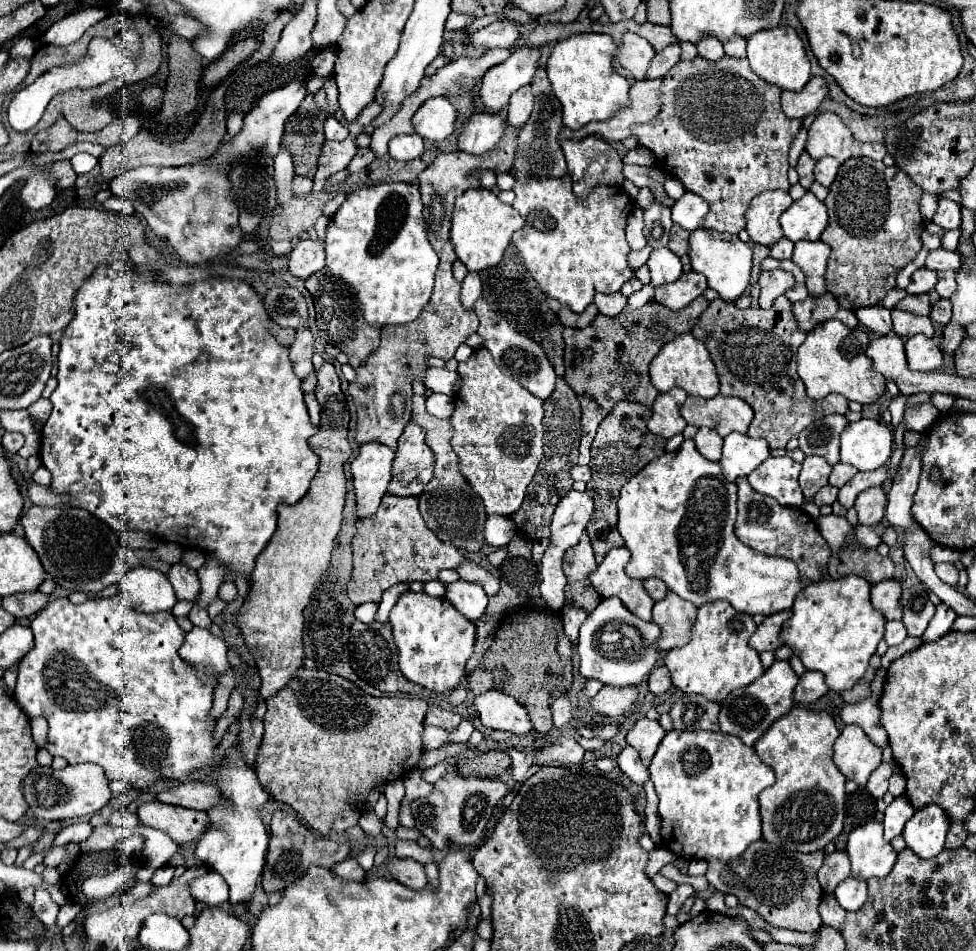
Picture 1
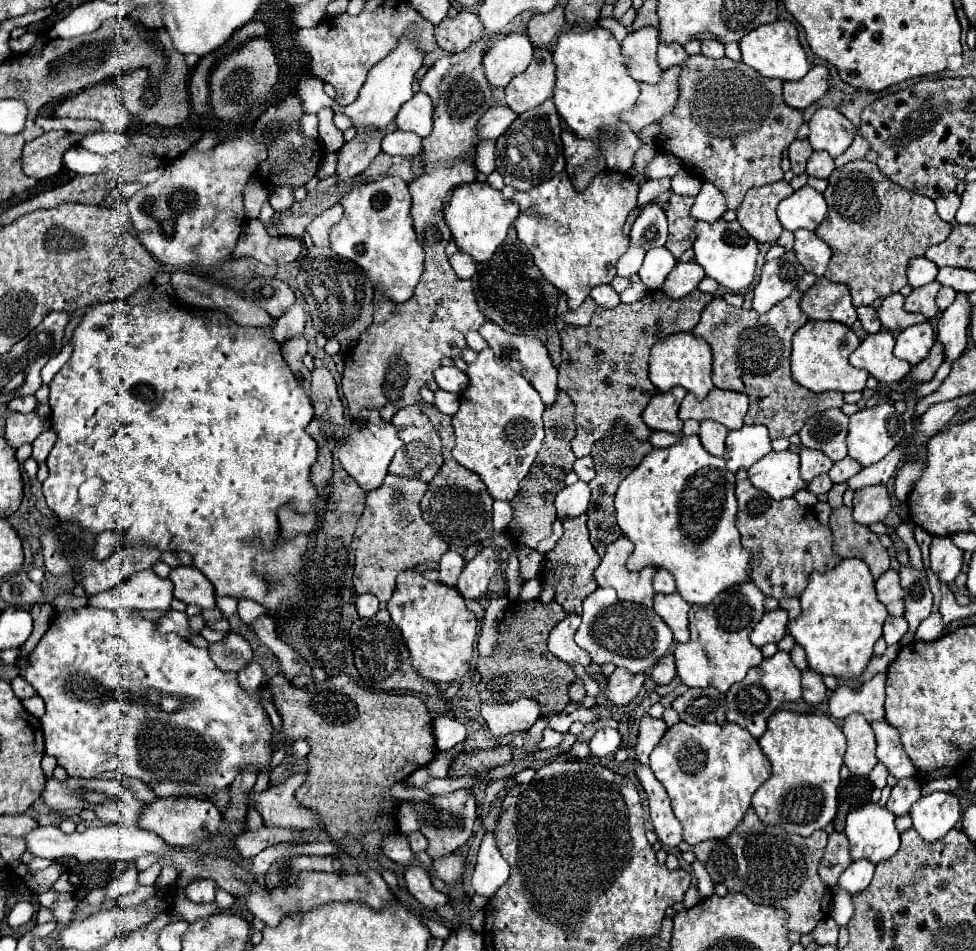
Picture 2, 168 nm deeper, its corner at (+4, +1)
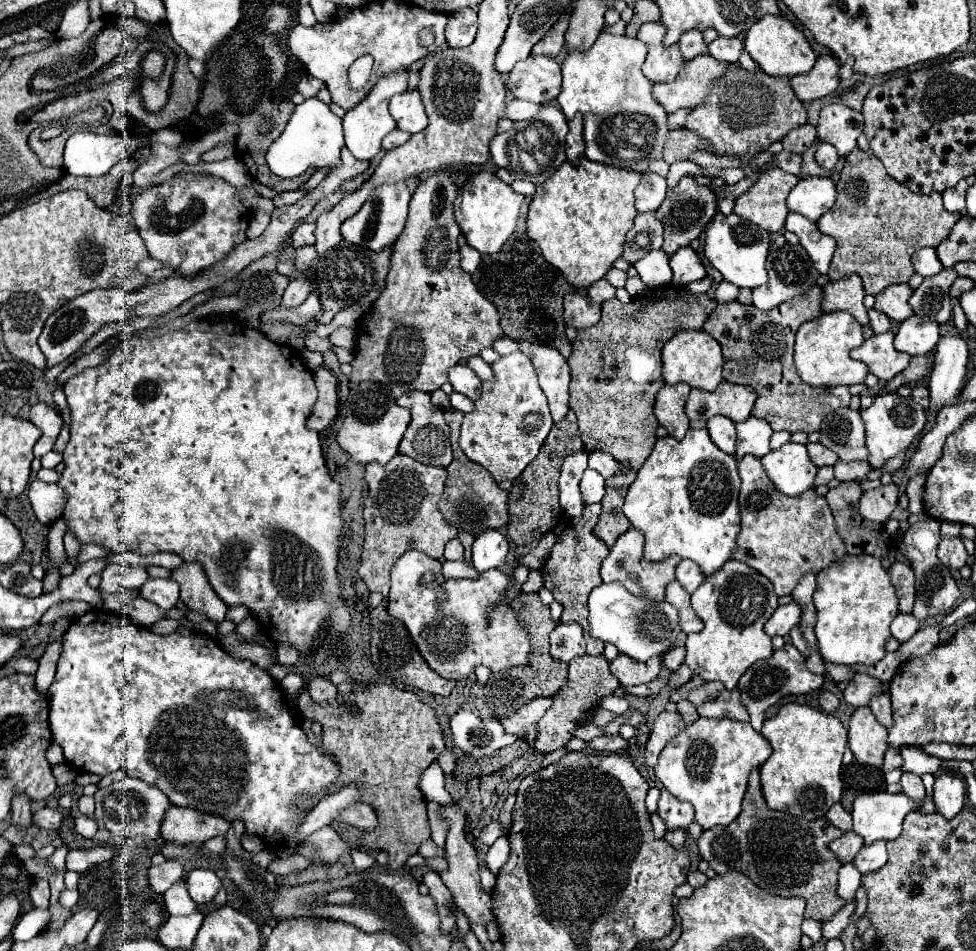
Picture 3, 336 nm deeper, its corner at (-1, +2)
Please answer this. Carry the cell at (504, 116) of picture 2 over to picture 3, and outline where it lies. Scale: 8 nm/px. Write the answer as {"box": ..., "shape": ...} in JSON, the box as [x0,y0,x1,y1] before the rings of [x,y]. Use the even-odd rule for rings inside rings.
{"box":[504,100,540,122],"shape":[[[512,100],[512,102],[508,102],[504,114],[508,118],[512,118],[514,122],[518,122],[518,120],[534,120],[536,112],[540,112],[538,104],[532,104],[526,100]]]}

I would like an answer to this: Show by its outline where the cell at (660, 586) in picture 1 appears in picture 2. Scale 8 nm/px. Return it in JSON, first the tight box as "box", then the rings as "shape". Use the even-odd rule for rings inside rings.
{"box":[653,569,675,595],"shape":[[[657,569],[655,577],[653,577],[653,589],[655,589],[655,593],[663,593],[663,595],[673,593],[675,591],[675,581],[673,581],[671,573],[667,573],[665,569]]]}

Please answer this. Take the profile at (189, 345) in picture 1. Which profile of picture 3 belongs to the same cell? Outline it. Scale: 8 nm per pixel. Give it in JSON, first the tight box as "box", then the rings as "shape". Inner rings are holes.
{"box":[58,320,352,656],"shape":[[[196,320],[190,322],[186,330],[168,332],[156,338],[130,338],[128,342],[114,346],[110,358],[104,364],[86,368],[70,378],[64,384],[64,394],[72,412],[72,430],[70,442],[64,452],[66,468],[58,484],[68,492],[68,502],[64,508],[68,530],[72,530],[80,542],[96,542],[108,548],[110,554],[138,552],[142,556],[148,556],[156,552],[174,552],[182,556],[184,562],[202,564],[210,586],[228,606],[246,606],[276,644],[286,642],[294,646],[302,656],[312,654],[314,638],[320,636],[320,630],[326,624],[326,636],[330,638],[342,638],[352,630],[352,616],[344,600],[340,600],[340,580],[336,572],[342,534],[346,528],[340,504],[342,486],[334,482],[330,470],[326,468],[318,434],[306,428],[306,418],[316,404],[316,384],[312,380],[312,372],[300,360],[296,350],[286,344],[268,340],[262,332],[248,328],[243,323]]]}

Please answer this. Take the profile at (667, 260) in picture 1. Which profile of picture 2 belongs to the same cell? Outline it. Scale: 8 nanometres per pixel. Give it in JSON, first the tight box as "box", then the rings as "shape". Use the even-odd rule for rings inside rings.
{"box":[639,247,677,289],"shape":[[[665,247],[649,249],[645,255],[645,261],[639,269],[639,277],[647,285],[647,289],[659,289],[663,285],[663,281],[667,279],[667,275],[671,273],[671,269],[675,267],[675,263],[677,261],[675,261],[673,253],[669,253]]]}

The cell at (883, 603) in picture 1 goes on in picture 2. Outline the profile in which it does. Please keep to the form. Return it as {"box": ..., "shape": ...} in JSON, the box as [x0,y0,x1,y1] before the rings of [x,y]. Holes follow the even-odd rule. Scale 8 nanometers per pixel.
{"box":[875,569,903,615],"shape":[[[889,569],[885,575],[881,575],[875,581],[875,591],[877,599],[887,607],[889,615],[903,615],[903,589],[899,585],[899,575],[897,571]]]}

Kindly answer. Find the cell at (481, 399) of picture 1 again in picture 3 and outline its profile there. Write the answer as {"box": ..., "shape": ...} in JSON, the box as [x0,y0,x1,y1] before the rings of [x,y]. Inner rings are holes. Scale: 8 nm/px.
{"box":[460,352,552,482],"shape":[[[522,352],[502,356],[492,364],[496,382],[484,382],[482,398],[476,402],[472,414],[464,414],[460,448],[464,454],[488,468],[496,482],[510,478],[516,480],[520,472],[538,456],[550,428],[552,416],[548,410],[546,396],[538,384],[536,368]]]}

